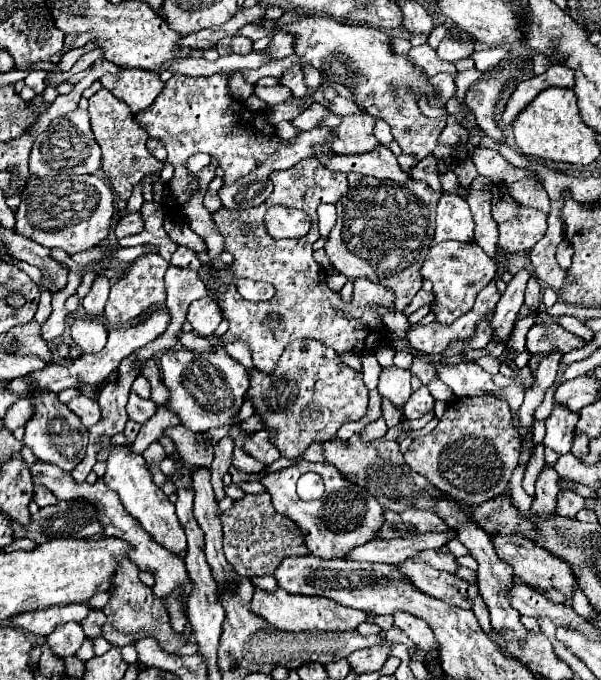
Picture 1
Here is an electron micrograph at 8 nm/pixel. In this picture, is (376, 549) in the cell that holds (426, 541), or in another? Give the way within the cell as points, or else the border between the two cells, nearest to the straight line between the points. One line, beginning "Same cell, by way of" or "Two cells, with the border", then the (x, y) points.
Same cell, by way of (399, 545)

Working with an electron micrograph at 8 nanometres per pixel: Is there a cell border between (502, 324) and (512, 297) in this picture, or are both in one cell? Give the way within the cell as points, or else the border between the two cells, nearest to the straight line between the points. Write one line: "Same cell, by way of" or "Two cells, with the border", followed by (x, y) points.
Same cell, by way of (500, 318)

